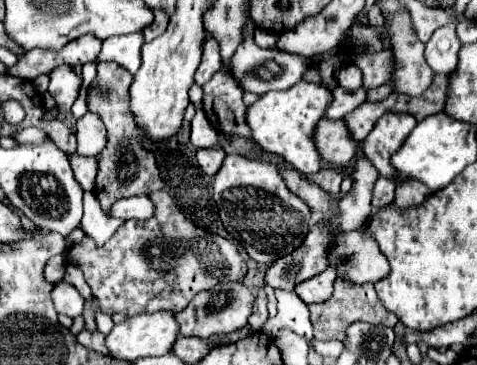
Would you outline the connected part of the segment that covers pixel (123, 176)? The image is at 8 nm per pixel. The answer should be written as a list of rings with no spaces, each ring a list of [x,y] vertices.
[[[97,63],[97,77],[87,87],[87,109],[97,113],[107,127],[107,147],[103,153],[97,155],[97,183],[95,183],[95,197],[99,199],[105,213],[109,213],[111,205],[117,199],[133,197],[133,195],[149,195],[151,191],[163,189],[163,181],[155,163],[153,153],[143,147],[139,139],[139,131],[135,127],[135,119],[129,111],[129,85],[133,75],[127,73],[121,65],[115,63]]]

